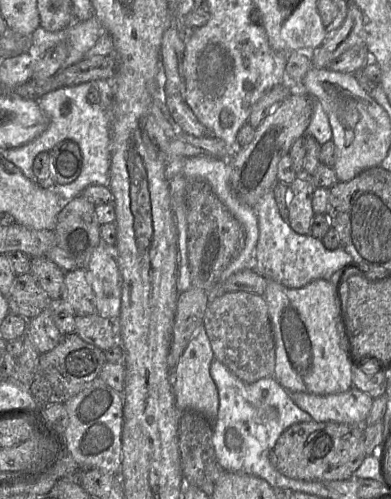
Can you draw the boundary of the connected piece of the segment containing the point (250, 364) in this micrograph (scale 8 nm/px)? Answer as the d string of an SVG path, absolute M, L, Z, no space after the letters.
M245 291L223 294L208 304L203 325L214 357L240 380L250 384L274 377L275 341L263 295Z

